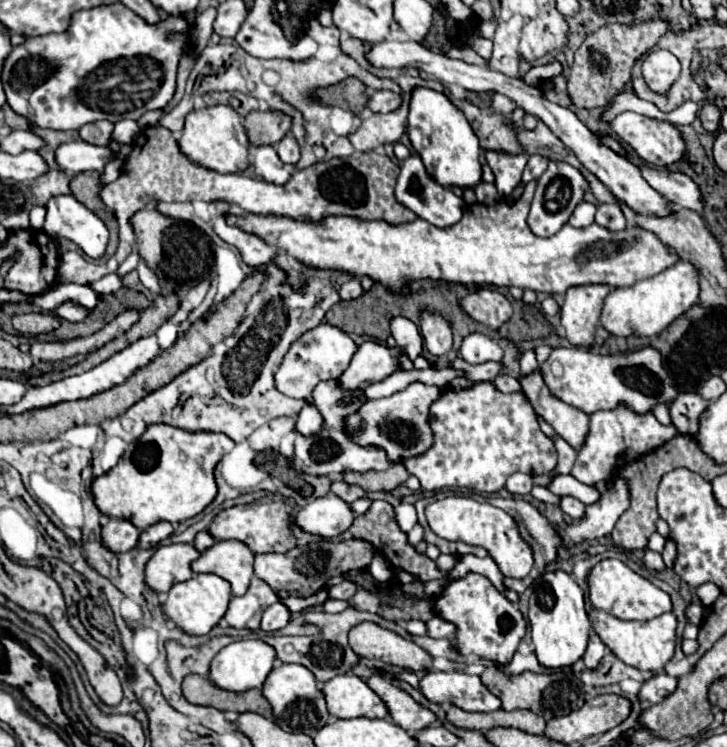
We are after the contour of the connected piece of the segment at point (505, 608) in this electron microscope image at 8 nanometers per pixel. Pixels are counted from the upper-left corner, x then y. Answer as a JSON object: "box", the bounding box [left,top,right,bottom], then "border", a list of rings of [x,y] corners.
{"box":[433,572,527,666],"border":[[[469,572],[465,578],[451,580],[433,598],[433,610],[445,622],[457,626],[455,646],[459,654],[463,656],[477,654],[479,658],[507,666],[527,632],[527,622],[515,604],[511,604],[501,594],[489,594],[489,588],[491,592],[495,592],[495,588],[489,586],[489,580],[485,576]]]}

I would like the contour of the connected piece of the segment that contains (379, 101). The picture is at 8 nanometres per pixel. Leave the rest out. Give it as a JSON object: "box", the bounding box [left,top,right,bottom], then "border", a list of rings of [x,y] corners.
{"box":[367,90,401,112],"border":[[[389,90],[373,92],[367,102],[367,108],[371,112],[391,112],[391,110],[397,110],[399,106],[401,106],[401,96]]]}

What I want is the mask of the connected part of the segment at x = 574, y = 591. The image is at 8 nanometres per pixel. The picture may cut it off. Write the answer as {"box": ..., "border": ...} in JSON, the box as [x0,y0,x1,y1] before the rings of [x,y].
{"box":[529,570,591,668],"border":[[[563,570],[545,572],[537,584],[533,584],[533,594],[529,598],[529,624],[531,638],[535,646],[535,656],[545,668],[565,668],[573,666],[585,652],[591,622],[585,612],[583,590],[575,584],[573,576]]]}

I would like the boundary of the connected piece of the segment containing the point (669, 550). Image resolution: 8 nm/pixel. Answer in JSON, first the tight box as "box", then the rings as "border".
{"box":[663,538,677,568],"border":[[[671,538],[671,540],[667,540],[667,544],[665,544],[665,550],[663,550],[663,560],[665,560],[665,566],[667,568],[673,568],[673,564],[675,564],[675,558],[677,558],[677,548],[675,548],[675,540]]]}

